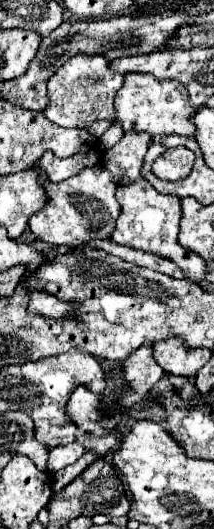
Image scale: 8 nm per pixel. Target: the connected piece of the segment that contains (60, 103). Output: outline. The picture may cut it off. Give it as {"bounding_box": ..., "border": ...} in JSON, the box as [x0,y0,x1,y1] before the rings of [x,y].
{"bounding_box":[44,54,124,128],"border":[[[76,54],[64,66],[56,70],[56,74],[48,82],[50,104],[44,110],[46,118],[64,128],[84,128],[94,120],[116,120],[114,112],[114,96],[120,90],[124,76],[108,70],[108,60],[104,56],[84,56]]]}

